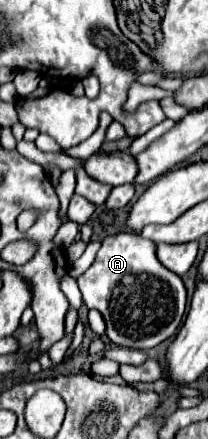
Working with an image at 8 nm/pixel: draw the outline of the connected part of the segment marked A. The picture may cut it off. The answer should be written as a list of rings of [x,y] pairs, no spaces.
[[[132,232],[106,236],[94,264],[78,278],[78,286],[84,304],[104,316],[108,338],[118,346],[134,350],[150,350],[172,338],[186,306],[182,278],[158,262],[154,242]]]

